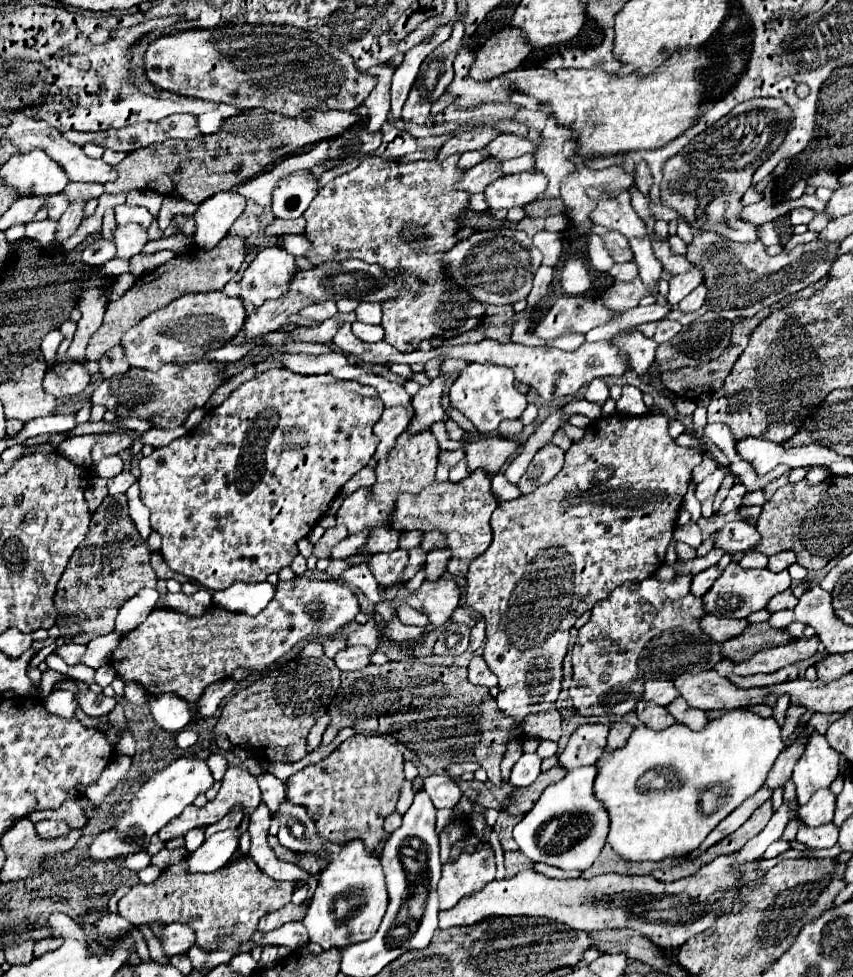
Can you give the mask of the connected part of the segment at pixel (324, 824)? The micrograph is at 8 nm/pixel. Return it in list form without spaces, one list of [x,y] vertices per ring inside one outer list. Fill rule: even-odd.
[[[357,732],[349,736],[327,758],[317,764],[305,766],[297,774],[289,776],[285,784],[273,774],[257,776],[271,818],[279,810],[279,804],[285,800],[287,786],[287,802],[307,808],[307,814],[313,818],[321,836],[337,844],[359,838],[365,842],[367,850],[375,850],[385,836],[383,820],[391,812],[395,812],[403,780],[403,754],[399,752],[399,748],[387,742],[383,736],[369,732]]]

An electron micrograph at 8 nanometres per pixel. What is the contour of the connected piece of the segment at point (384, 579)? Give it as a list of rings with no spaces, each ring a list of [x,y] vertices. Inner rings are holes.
[[[393,550],[389,554],[375,554],[369,560],[369,568],[375,574],[377,582],[383,588],[391,588],[393,582],[399,580],[401,568],[407,564],[407,556],[401,556],[401,550]]]

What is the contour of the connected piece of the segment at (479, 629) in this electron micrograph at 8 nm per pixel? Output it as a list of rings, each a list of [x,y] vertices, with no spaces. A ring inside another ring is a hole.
[[[479,620],[477,626],[471,630],[471,642],[469,642],[469,652],[475,652],[485,640],[485,620]]]

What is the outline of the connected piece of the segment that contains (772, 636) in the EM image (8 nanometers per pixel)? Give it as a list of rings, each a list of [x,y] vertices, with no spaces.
[[[769,622],[761,624],[751,624],[741,636],[723,642],[723,656],[729,658],[731,662],[741,662],[757,654],[759,650],[773,648],[773,646],[783,646],[795,640],[785,628],[773,628]]]

